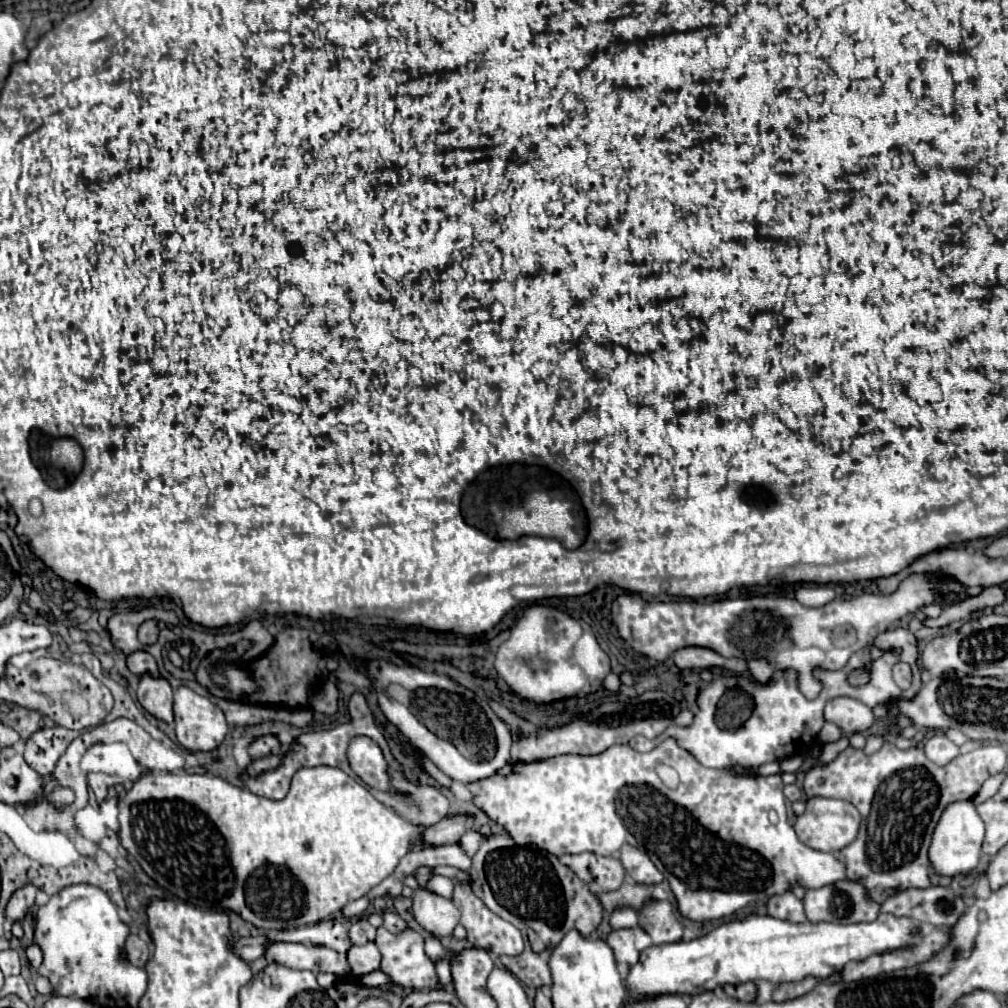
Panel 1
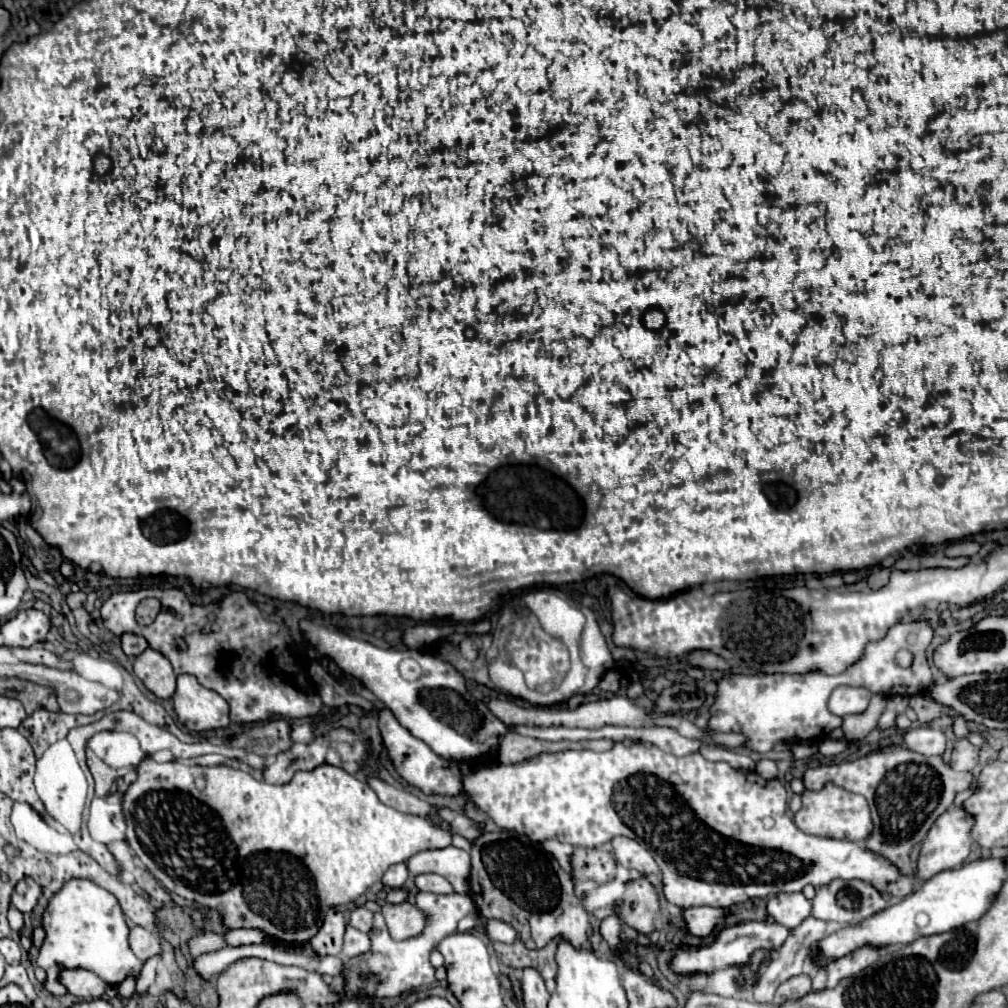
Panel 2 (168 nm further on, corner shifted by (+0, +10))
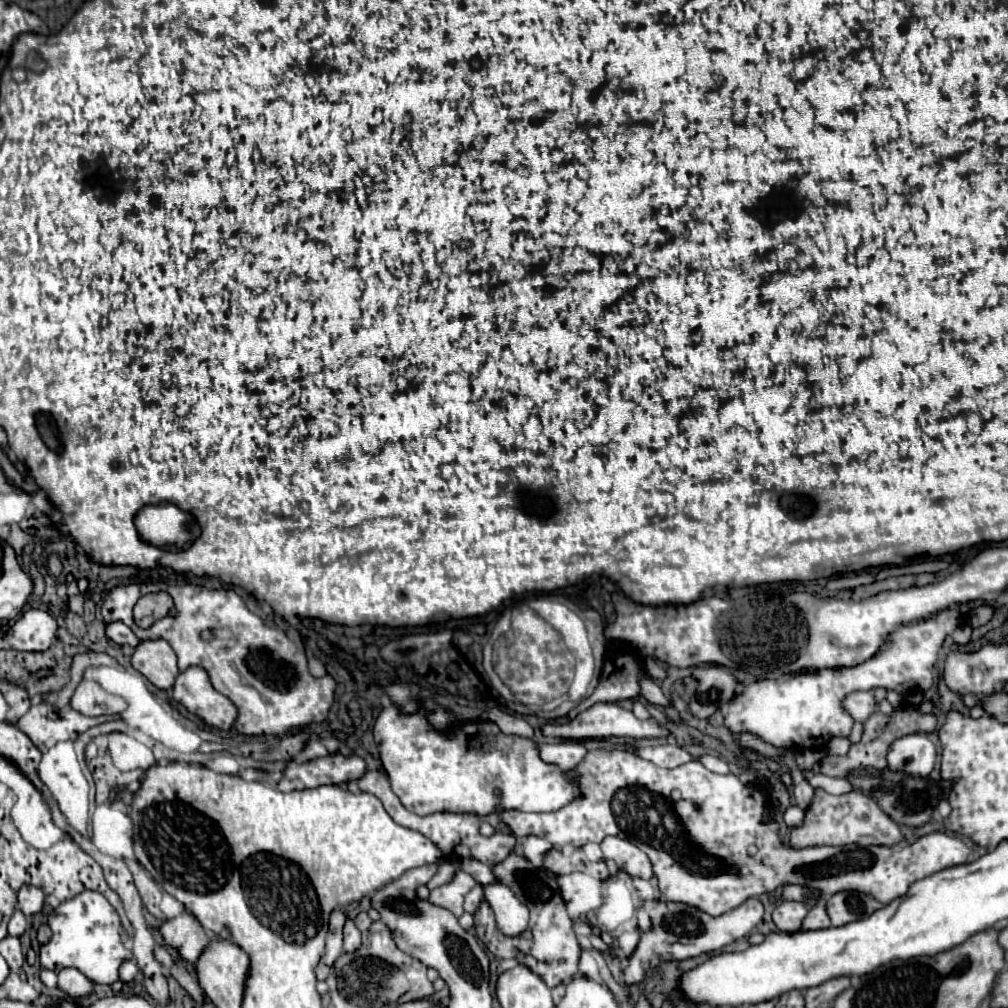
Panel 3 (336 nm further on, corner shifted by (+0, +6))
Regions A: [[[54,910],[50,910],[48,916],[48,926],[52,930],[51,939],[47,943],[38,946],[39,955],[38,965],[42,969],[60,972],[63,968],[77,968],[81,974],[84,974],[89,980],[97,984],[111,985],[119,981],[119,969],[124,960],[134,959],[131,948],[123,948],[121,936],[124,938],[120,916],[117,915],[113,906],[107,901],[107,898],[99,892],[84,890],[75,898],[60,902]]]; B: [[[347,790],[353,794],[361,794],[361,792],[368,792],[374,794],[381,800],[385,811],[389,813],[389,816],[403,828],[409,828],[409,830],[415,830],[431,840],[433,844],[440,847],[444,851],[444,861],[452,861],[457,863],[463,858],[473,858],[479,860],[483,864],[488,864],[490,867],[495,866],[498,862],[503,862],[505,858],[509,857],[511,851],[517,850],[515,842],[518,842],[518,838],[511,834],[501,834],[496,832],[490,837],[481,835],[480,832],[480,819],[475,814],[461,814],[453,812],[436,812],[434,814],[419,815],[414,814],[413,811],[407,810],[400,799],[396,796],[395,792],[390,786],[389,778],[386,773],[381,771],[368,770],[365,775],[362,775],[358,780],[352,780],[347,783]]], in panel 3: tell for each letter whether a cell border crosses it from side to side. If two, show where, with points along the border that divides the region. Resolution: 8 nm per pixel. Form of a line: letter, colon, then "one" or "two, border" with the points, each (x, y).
A: one
B: one

